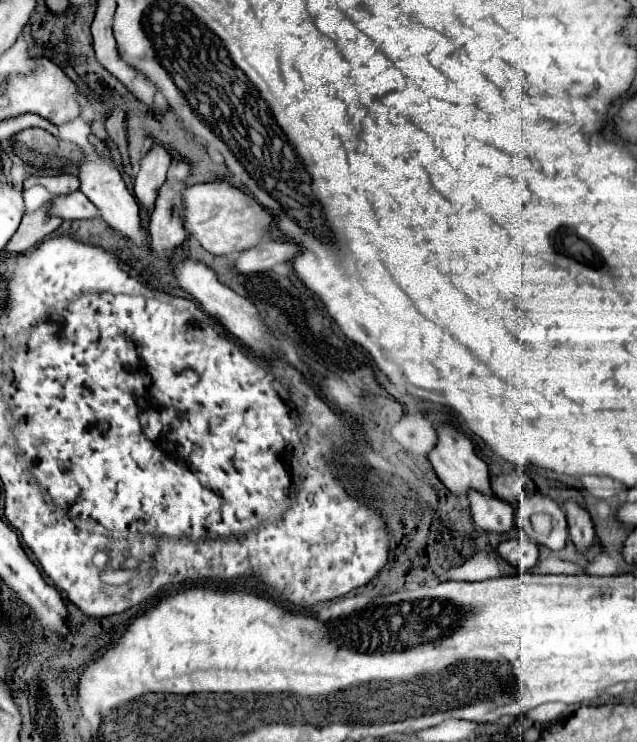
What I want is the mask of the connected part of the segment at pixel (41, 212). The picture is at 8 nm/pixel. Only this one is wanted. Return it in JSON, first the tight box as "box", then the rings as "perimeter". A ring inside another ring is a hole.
{"box":[6,203,62,253],"perimeter":[[[44,203],[34,213],[24,215],[16,235],[6,245],[8,253],[26,253],[28,249],[36,247],[44,237],[48,237],[52,231],[56,231],[60,227],[62,219],[60,217],[50,217],[48,207],[50,207],[50,203]]]}

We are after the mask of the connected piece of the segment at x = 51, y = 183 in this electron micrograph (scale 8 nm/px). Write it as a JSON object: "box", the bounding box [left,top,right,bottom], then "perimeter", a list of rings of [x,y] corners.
{"box":[24,175,80,197],"perimeter":[[[54,175],[54,177],[30,177],[24,181],[24,189],[32,187],[32,185],[44,185],[54,197],[56,195],[68,195],[72,191],[80,189],[80,179],[74,175]]]}

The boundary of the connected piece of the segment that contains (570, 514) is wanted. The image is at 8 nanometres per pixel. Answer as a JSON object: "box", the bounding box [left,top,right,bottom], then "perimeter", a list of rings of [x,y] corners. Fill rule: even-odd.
{"box":[564,501,594,551],"perimeter":[[[564,501],[564,513],[568,521],[568,535],[578,547],[578,551],[588,551],[594,541],[594,525],[586,509],[574,501]]]}

